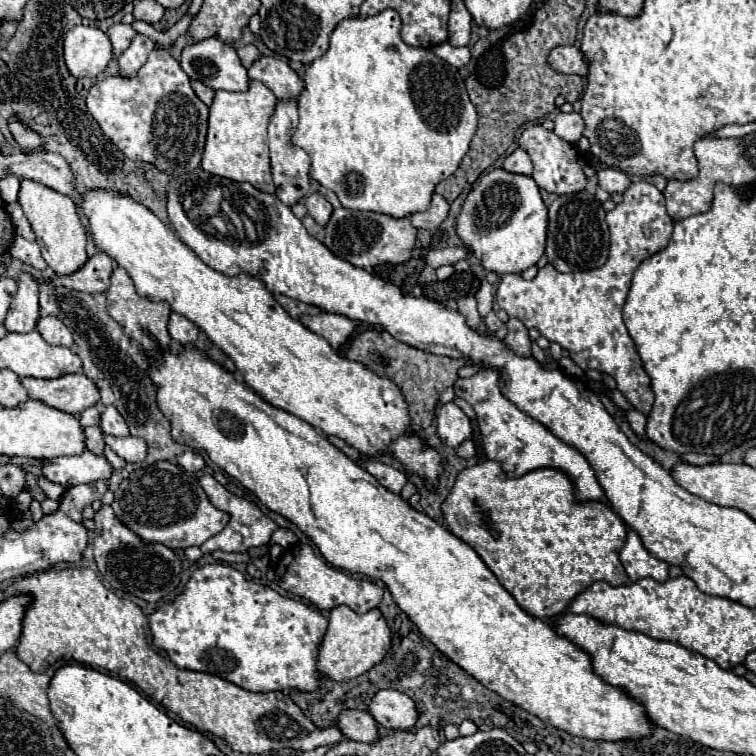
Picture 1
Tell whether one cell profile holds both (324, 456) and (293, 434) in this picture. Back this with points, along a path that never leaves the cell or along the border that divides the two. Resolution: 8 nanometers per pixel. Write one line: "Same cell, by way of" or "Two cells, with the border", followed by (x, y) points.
Same cell, by way of (302, 455)

